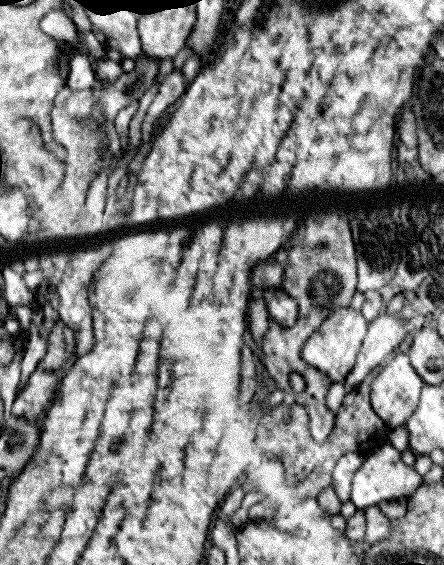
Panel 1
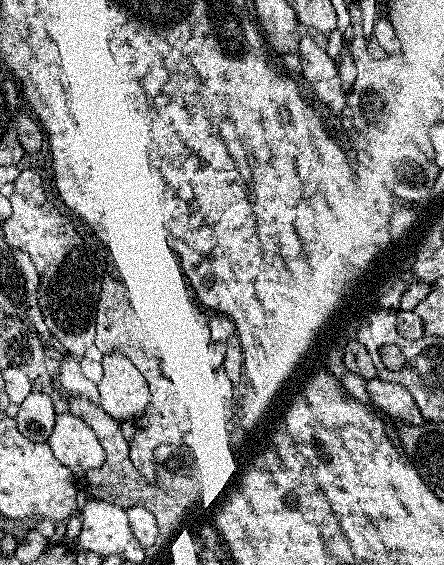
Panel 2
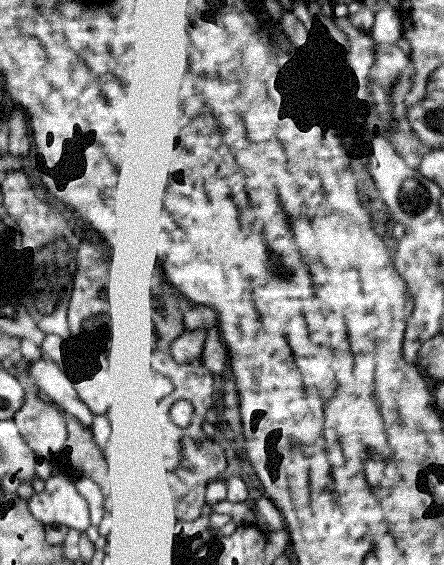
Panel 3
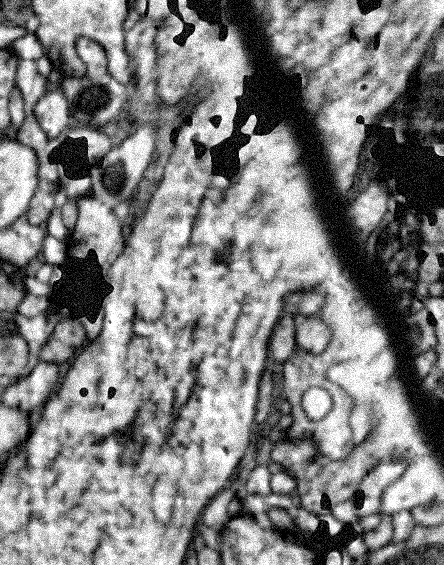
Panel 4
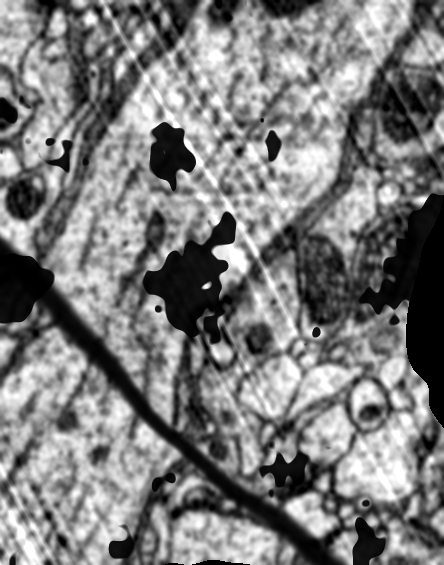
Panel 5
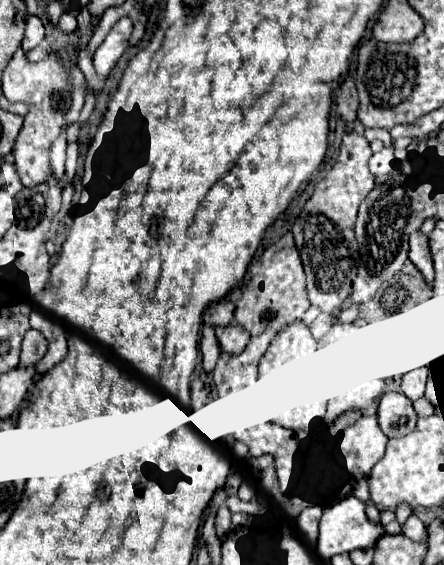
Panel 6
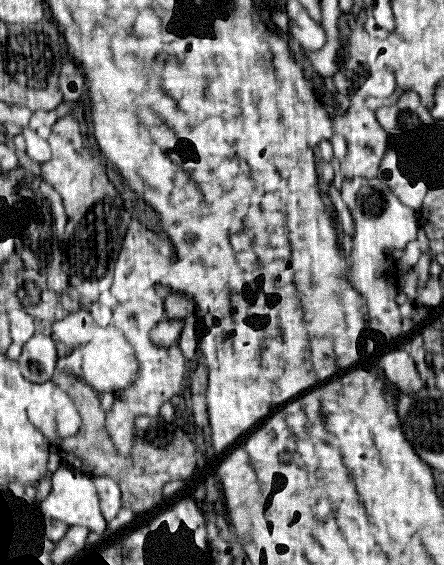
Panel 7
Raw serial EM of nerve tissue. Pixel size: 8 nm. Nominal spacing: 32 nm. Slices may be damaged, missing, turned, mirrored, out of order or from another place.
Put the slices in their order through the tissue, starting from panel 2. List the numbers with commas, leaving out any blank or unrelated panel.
2, 7, 6, 5, 1, 3, 4

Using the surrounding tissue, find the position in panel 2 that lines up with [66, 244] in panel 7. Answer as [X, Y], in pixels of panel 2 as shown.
[45, 299]

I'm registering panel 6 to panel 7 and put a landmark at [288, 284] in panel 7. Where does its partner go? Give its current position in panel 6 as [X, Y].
[109, 293]

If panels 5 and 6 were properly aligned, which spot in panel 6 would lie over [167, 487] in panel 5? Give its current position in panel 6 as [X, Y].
[215, 510]

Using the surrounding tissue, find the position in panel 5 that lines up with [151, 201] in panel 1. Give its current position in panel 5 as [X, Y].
[97, 189]

